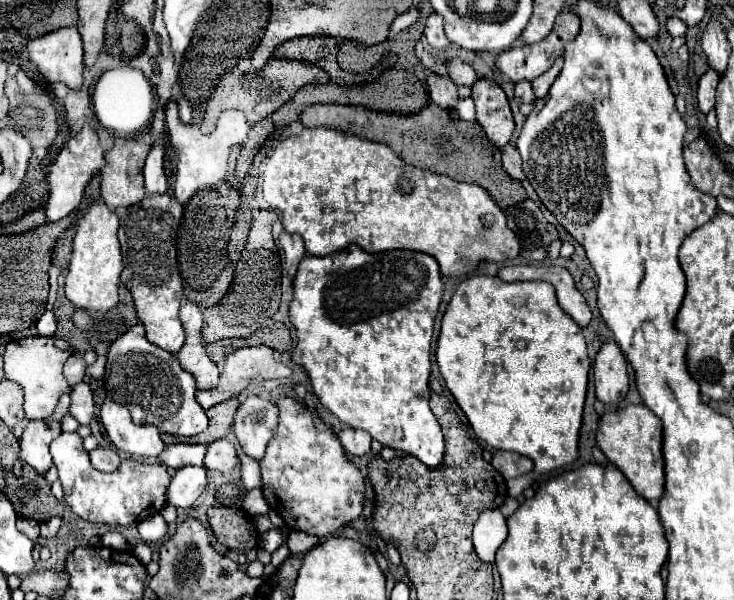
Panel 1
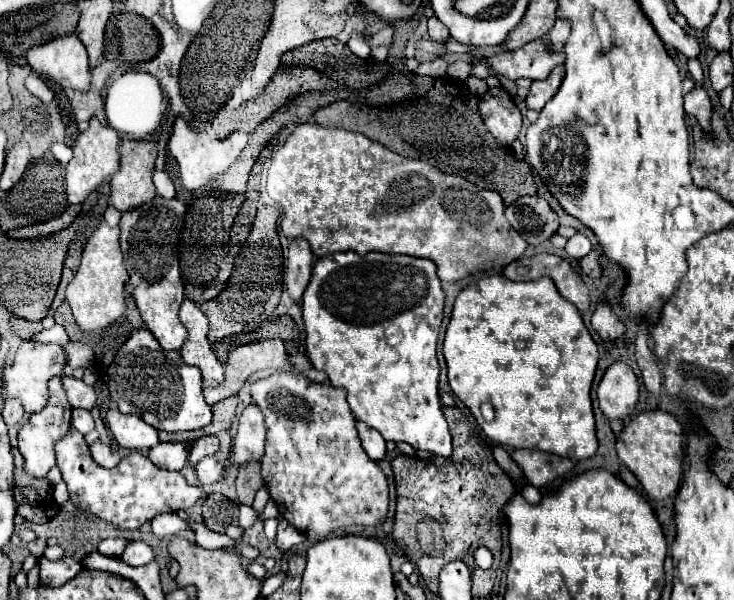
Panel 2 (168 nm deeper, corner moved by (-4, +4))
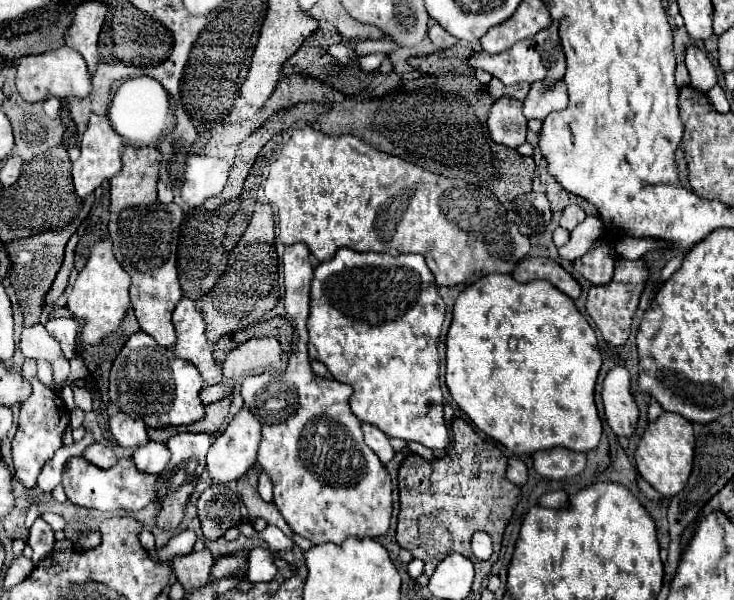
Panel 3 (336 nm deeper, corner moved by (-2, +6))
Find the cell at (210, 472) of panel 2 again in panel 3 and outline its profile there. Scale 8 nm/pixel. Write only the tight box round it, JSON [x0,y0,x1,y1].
[207,408,261,484]

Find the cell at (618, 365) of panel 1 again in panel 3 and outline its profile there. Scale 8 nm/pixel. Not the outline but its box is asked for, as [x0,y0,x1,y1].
[601,366,639,436]

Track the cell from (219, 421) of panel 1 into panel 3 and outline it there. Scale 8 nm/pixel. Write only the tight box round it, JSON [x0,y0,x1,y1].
[173,398,231,434]

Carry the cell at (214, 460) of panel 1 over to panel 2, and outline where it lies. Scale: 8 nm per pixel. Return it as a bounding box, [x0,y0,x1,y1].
[189,436,219,468]

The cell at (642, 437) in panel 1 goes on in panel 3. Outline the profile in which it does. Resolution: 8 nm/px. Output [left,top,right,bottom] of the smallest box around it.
[635,412,693,496]

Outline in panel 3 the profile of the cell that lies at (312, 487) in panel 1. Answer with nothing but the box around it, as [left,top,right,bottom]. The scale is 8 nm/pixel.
[241,242,391,544]

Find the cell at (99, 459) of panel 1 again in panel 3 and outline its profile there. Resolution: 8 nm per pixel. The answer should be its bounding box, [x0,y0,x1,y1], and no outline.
[83,442,117,468]

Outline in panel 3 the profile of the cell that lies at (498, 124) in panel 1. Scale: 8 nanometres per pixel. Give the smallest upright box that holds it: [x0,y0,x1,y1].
[487,98,527,148]

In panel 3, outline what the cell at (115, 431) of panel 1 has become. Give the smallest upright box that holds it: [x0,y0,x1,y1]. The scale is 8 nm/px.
[109,412,149,448]

